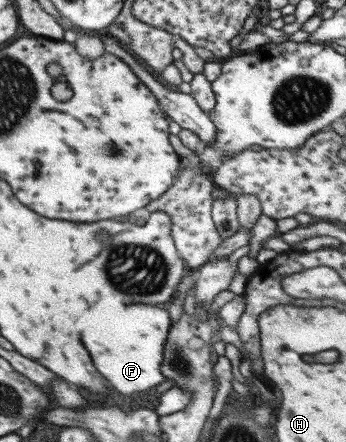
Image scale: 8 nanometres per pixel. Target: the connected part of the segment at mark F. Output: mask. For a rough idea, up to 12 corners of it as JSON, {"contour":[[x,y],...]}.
{"contour":[[124,305],[98,313],[84,337],[94,367],[118,393],[164,381],[170,319]]}

